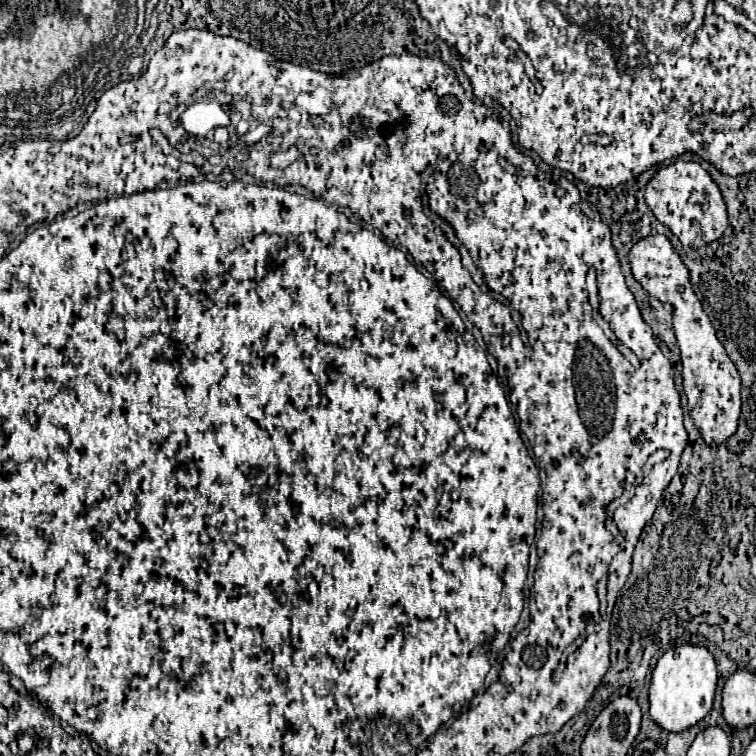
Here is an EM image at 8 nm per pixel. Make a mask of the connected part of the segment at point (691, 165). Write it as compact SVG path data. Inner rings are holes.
M676 161L664 169L660 169L646 185L646 203L656 219L666 225L684 247L704 247L722 237L728 227L726 205L720 195L718 185L712 177L694 161Z

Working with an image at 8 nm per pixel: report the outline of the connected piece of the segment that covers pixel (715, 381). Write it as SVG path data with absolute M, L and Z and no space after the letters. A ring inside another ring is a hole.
M650 235L638 241L630 251L630 267L642 287L662 303L674 307L674 331L680 347L684 393L688 397L688 411L698 427L704 443L712 449L726 443L738 429L740 417L740 375L716 339L716 331L704 313L696 293L690 285L690 275L678 253L664 235Z

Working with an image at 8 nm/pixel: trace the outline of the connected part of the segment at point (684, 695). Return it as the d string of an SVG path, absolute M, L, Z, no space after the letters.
M680 645L668 649L656 663L650 683L650 717L652 721L668 733L680 733L704 719L714 703L718 673L712 653L706 647Z

